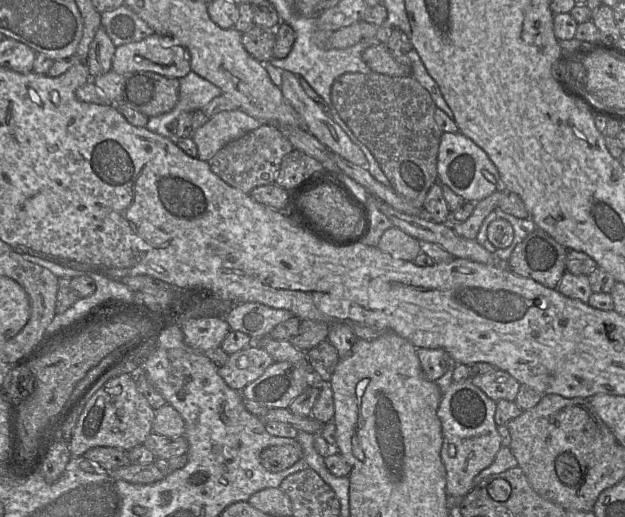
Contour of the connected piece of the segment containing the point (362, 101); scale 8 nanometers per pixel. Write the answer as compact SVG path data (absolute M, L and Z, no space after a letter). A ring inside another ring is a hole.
M372 71L337 77L331 88L331 99L338 115L372 153L390 186L412 206L423 208L430 187L438 182L437 157L443 133L435 121L437 106L430 93L413 76L392 77Z

